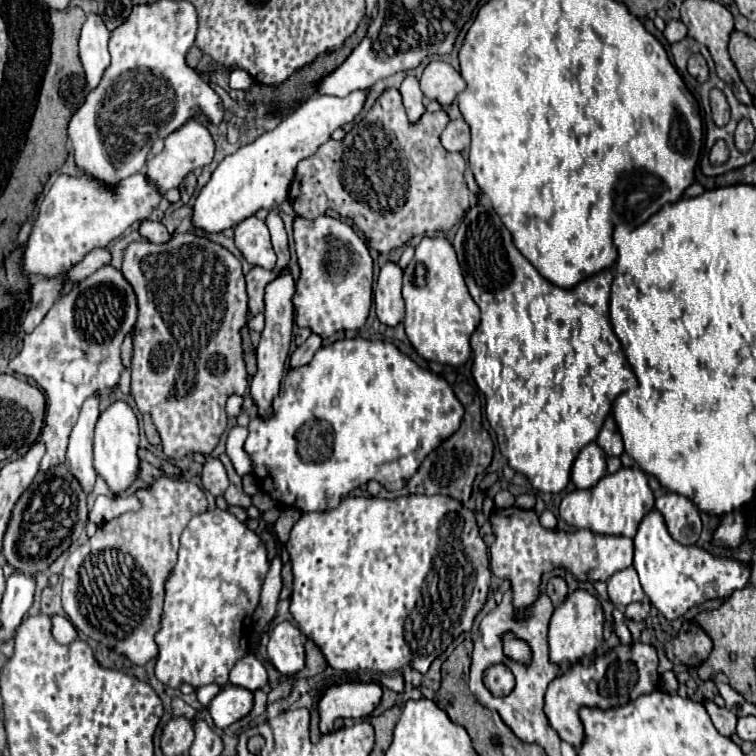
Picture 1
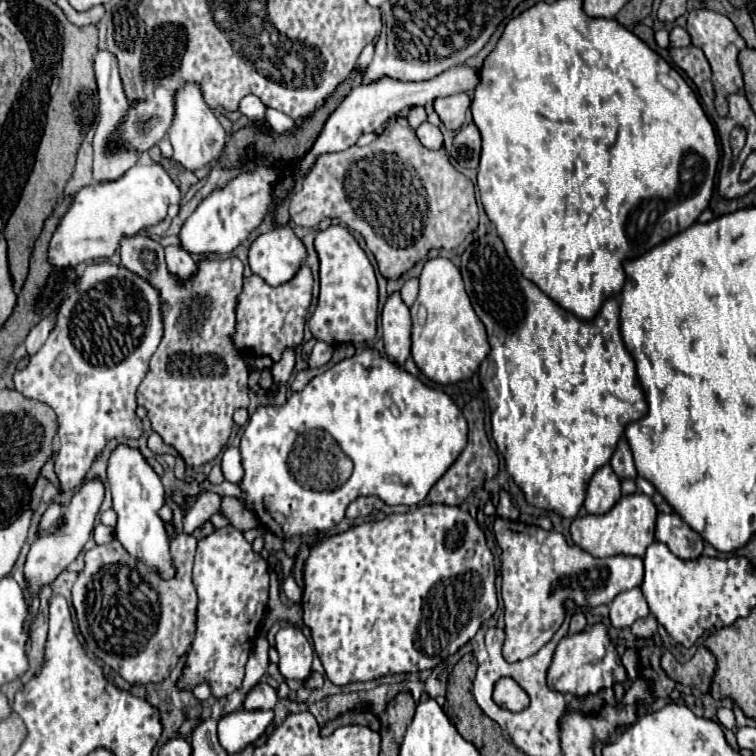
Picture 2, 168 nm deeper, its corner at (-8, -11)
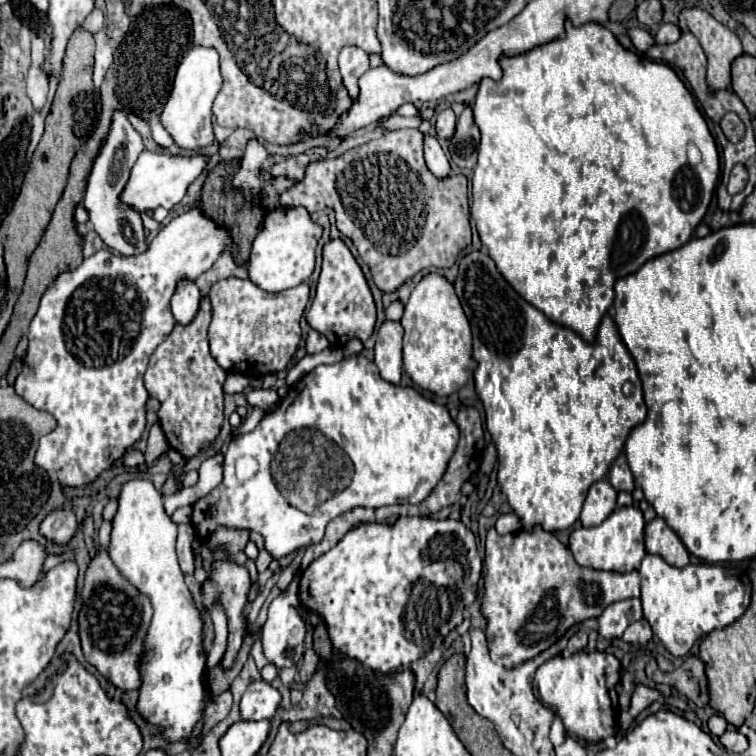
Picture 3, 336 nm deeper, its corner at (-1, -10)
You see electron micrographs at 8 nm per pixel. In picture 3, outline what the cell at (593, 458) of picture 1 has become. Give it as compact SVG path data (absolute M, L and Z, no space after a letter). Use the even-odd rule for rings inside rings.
M598 480L588 490L580 522L582 526L598 526L602 524L616 508L616 490L608 484L608 480Z

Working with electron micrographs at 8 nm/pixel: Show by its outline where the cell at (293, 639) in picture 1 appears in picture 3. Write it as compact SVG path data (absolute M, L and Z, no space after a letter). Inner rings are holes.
M294 576L294 580L288 584L286 590L280 592L280 596L276 596L270 606L268 606L268 618L262 624L262 646L264 646L264 656L268 658L268 662L272 662L278 668L292 668L302 660L302 652L304 652L304 636L306 636L306 622L300 616L300 598L298 598L298 578Z

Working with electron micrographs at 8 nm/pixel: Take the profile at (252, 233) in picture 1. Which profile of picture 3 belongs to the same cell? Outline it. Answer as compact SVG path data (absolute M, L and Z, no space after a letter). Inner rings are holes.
M280 206L276 210L266 210L260 230L252 242L248 274L250 280L262 290L276 294L288 288L294 288L310 278L316 266L316 244L322 236L322 226L314 222L306 208L286 208Z

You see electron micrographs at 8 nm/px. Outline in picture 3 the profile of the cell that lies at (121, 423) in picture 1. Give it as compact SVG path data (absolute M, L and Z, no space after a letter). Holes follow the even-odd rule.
M140 478L126 482L122 486L120 498L118 498L118 512L112 520L112 540L110 540L110 558L120 570L120 574L142 594L148 596L152 604L152 620L150 628L144 638L144 650L146 650L146 662L150 668L150 676L154 680L154 716L142 716L154 726L162 728L162 736L168 742L186 742L192 736L192 728L198 724L198 720L204 714L206 708L206 690L202 676L206 672L206 654L202 654L202 640L204 640L204 622L202 614L194 604L194 598L184 584L184 574L178 566L176 558L176 524L170 520L170 516L162 510L162 496L152 486L150 480Z

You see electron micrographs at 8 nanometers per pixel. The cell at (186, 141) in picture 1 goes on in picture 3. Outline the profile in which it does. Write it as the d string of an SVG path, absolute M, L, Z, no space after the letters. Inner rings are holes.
M194 46L184 60L180 62L174 78L172 92L168 96L168 102L164 106L164 112L160 116L164 128L172 134L174 142L182 150L198 150L206 148L214 140L214 130L212 130L212 102L216 94L222 88L222 76L220 76L220 56L216 48L204 48L204 46Z

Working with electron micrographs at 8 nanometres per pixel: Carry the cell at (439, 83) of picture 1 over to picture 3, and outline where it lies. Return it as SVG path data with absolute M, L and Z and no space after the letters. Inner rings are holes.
M444 108L438 112L436 116L436 132L438 132L438 138L446 138L450 140L454 136L454 130L456 130L456 114L452 108Z

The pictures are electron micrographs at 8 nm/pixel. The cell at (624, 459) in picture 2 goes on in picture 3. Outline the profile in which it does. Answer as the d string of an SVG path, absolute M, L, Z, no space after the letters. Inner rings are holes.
M620 454L616 458L616 462L612 464L612 468L608 472L608 482L618 492L632 492L634 490L634 476L630 472L630 466L628 466L624 454Z

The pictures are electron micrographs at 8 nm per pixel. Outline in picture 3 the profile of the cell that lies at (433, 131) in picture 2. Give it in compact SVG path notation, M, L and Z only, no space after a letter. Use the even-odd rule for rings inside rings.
M430 134L424 136L424 154L426 154L428 168L436 178L446 178L450 174L450 162L448 162L446 154L442 152L438 140Z

